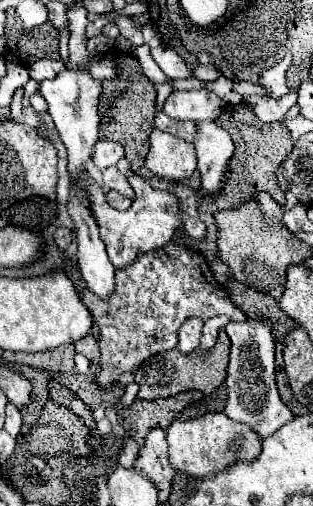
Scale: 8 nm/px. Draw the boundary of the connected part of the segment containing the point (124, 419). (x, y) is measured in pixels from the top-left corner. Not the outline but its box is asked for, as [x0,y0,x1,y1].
[119,392,203,444]

